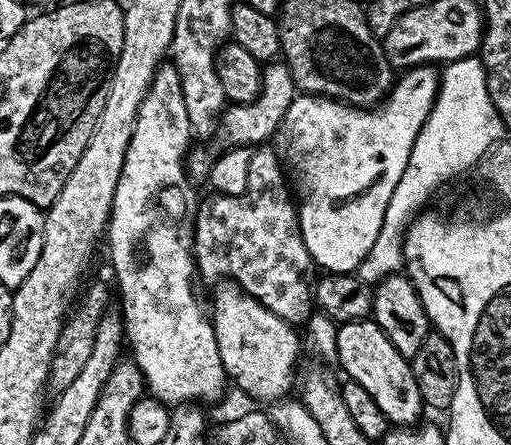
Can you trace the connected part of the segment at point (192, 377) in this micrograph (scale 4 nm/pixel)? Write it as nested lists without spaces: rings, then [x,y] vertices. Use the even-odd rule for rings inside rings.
[[[163,64],[158,67],[154,74],[152,84],[140,104],[140,112],[136,116],[136,124],[132,128],[132,140],[128,144],[128,152],[124,156],[124,168],[120,180],[116,184],[116,196],[114,206],[110,209],[110,220],[108,223],[108,238],[110,234],[110,262],[114,265],[114,274],[118,277],[118,290],[122,293],[122,307],[120,313],[124,323],[124,338],[128,343],[128,350],[132,353],[132,360],[140,368],[144,379],[144,386],[153,397],[160,402],[167,404],[207,404],[214,402],[228,387],[228,379],[224,372],[224,364],[220,360],[220,348],[216,344],[216,332],[214,331],[213,321],[202,311],[202,306],[198,303],[198,298],[194,295],[194,278],[196,279],[196,267],[194,264],[194,218],[198,215],[199,195],[194,195],[195,183],[189,174],[186,173],[187,153],[191,149],[192,131],[188,112],[184,108],[184,96],[180,88],[180,76],[172,64]],[[142,242],[142,250],[146,253],[146,259],[139,264],[134,259],[134,253],[138,250],[138,245]]]

